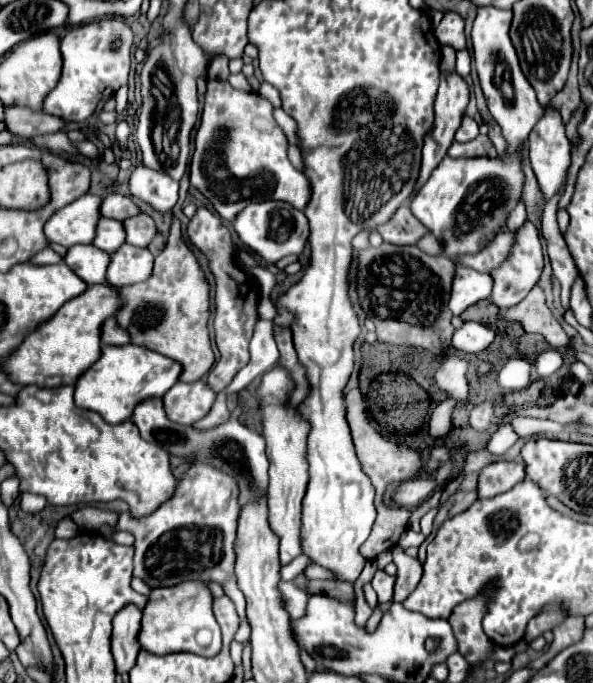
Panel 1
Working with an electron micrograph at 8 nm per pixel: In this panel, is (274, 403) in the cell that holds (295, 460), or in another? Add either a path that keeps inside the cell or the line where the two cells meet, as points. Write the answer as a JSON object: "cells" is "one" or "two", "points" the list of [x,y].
{"cells":"one","points":[[288,457]]}

